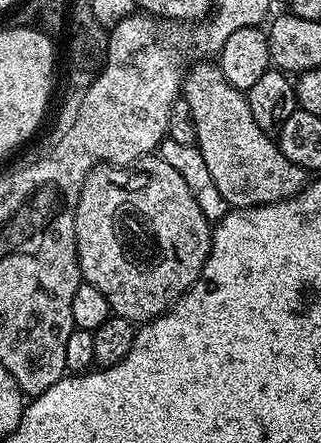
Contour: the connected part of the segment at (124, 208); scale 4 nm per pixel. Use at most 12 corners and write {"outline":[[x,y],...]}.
{"outline":[[158,155],[98,164],[80,277],[155,320],[203,275],[212,221]]}

